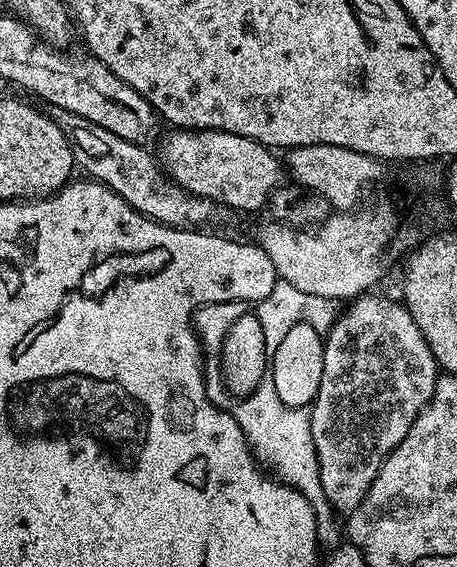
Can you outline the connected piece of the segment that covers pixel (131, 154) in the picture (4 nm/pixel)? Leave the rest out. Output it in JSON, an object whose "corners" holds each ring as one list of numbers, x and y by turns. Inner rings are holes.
{"corners":[[49,104,46,111,49,118,58,126,58,130,62,130,62,134,66,134,68,145,72,147,73,161,79,167,81,164,88,171,85,173,91,179,105,184,110,190,114,190,114,194,121,196,134,210,138,210,144,216,148,216,160,224,167,224,169,228,200,230,207,225,204,223,212,216,213,201,208,200,205,196,190,194,185,188,174,183,164,171,157,157,153,153,153,157,148,153,149,149,145,145,126,142,126,138,118,138,118,134,114,134,110,130,102,130,102,126,98,126,78,114,70,114,70,110,62,110,62,106]]}

